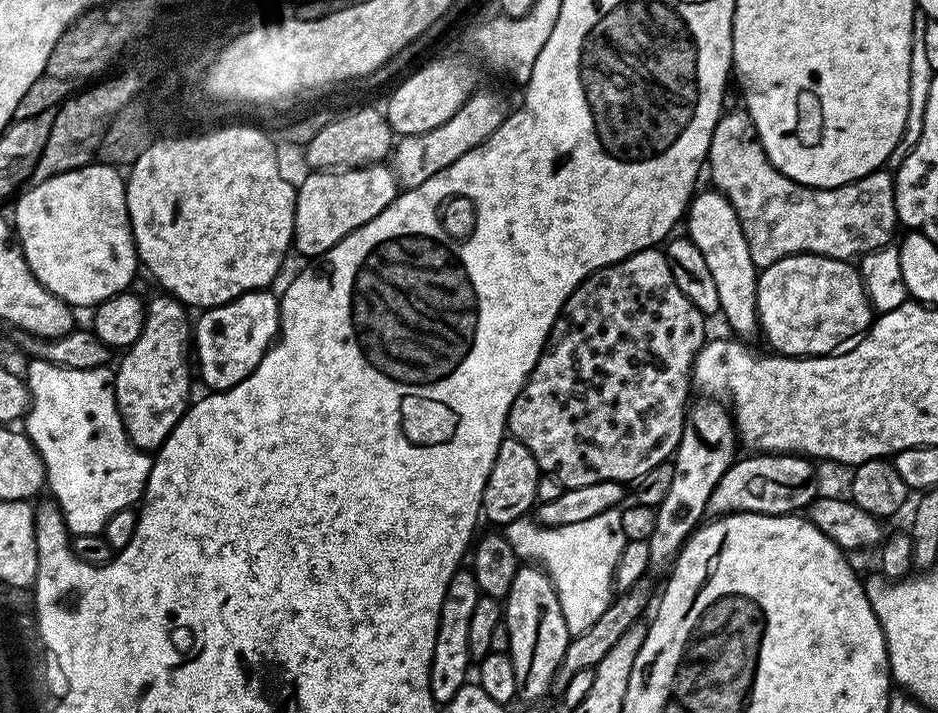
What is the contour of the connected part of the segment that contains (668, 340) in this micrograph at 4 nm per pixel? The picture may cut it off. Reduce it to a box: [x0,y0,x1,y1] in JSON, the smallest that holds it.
[507,246,706,489]

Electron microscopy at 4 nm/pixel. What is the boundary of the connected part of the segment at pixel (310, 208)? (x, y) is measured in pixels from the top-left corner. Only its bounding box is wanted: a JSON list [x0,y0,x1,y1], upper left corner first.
[294,163,398,257]

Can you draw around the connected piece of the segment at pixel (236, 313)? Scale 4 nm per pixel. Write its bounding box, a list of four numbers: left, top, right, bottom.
[194,290,280,390]

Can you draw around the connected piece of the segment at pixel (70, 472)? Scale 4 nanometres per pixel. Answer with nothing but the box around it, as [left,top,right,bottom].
[22,358,153,537]

